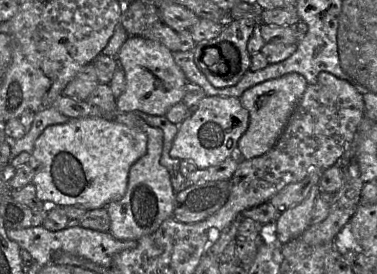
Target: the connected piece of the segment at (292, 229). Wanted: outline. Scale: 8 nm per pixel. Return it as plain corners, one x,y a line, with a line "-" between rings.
319,183
315,184
305,199
279,214
276,220
279,245
300,237
311,226
315,200
321,192

